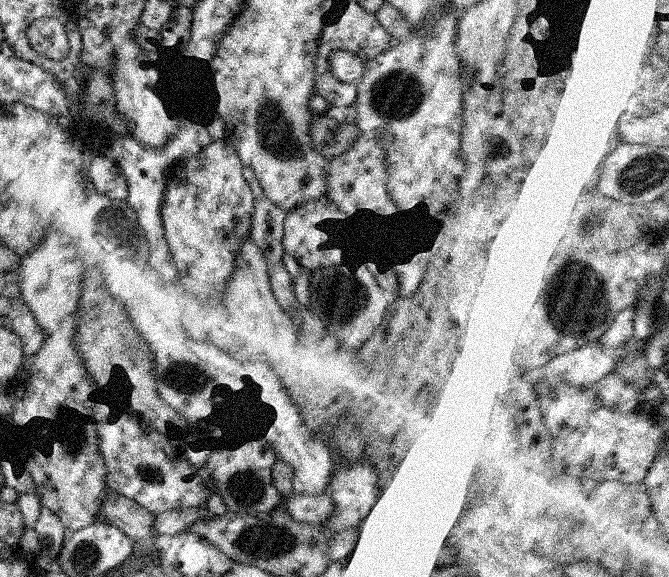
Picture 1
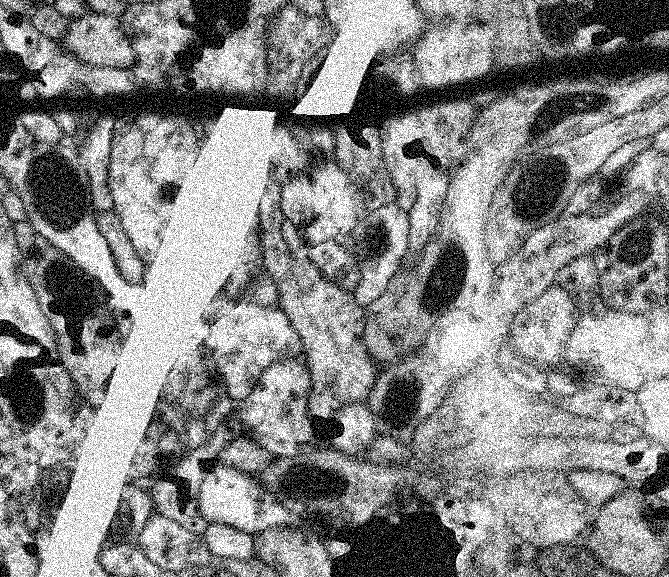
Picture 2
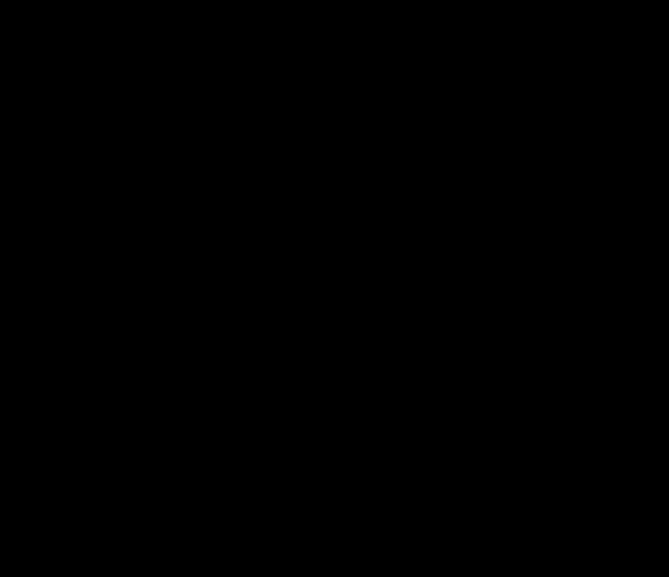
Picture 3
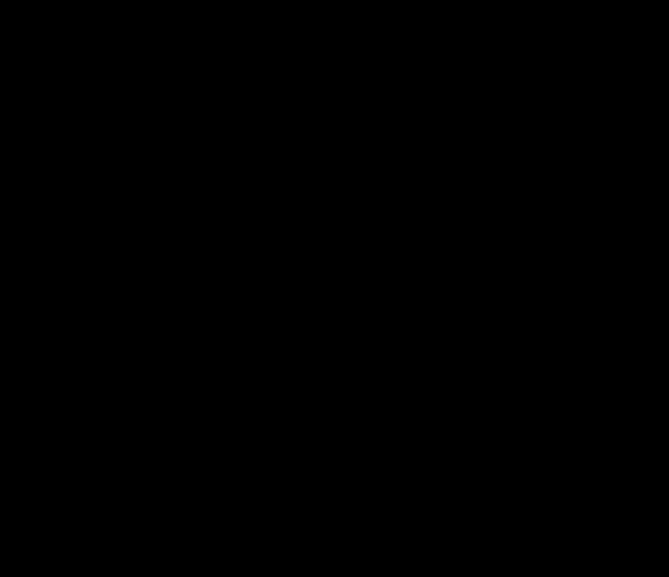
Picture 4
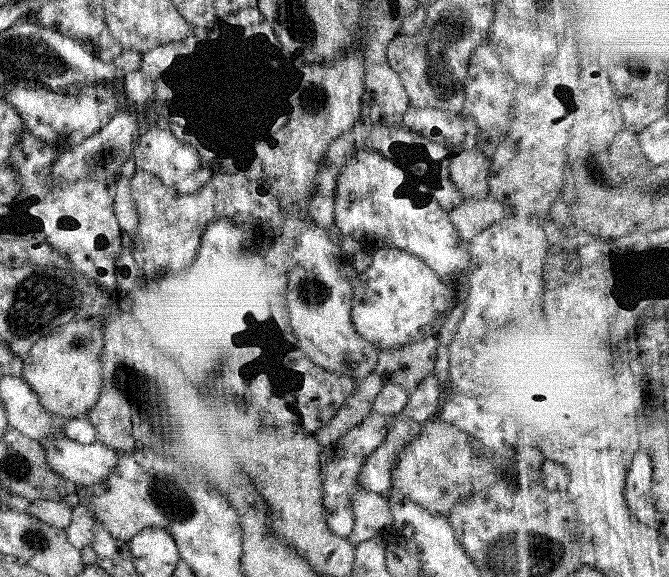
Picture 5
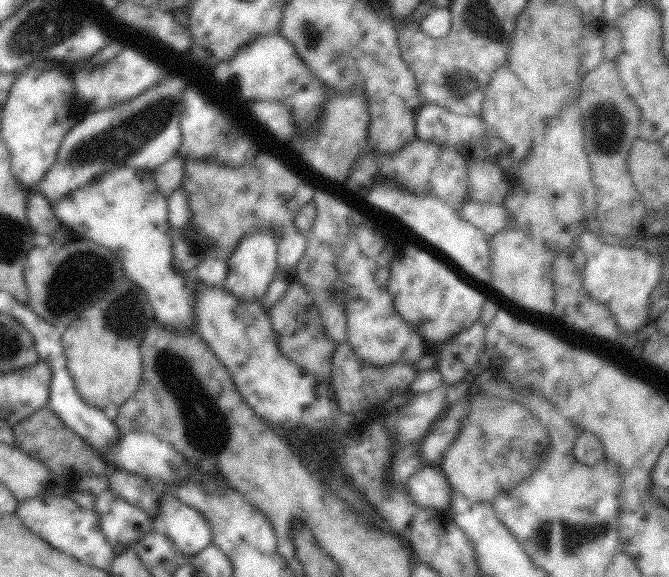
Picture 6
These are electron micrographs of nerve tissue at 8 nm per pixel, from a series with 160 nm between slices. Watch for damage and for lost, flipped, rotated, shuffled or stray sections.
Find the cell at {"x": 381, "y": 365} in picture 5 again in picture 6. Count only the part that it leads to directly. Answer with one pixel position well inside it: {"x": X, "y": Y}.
{"x": 457, "y": 358}

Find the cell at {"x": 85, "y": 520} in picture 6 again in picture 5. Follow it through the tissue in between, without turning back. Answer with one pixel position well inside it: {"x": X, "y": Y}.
{"x": 11, "y": 533}

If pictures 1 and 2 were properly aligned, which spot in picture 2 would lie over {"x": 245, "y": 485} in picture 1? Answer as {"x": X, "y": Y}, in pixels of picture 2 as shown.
{"x": 265, "y": 425}

